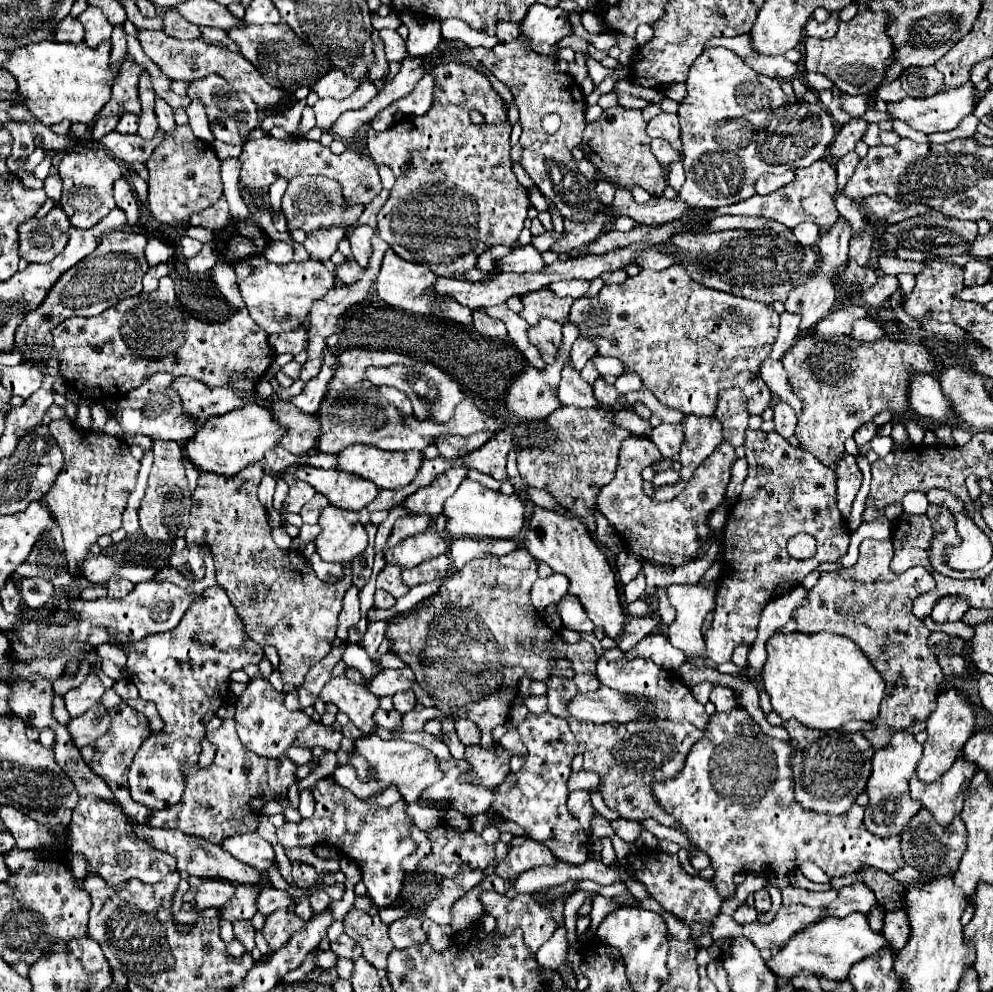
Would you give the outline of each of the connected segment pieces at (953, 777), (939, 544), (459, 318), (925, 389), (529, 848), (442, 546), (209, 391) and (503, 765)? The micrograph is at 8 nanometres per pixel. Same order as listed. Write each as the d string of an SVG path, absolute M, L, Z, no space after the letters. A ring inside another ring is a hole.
M958 757L952 769L948 769L944 777L934 783L922 783L918 777L912 777L910 797L920 801L920 805L932 813L934 821L938 821L938 825L948 825L962 811L962 799L974 771L974 763Z
M936 505L928 507L928 517L930 517L932 527L934 527L934 539L932 539L932 547L930 547L934 569L938 573L954 577L954 579L968 579L972 575L972 571L956 571L944 561L946 545L958 545L958 533L956 533L954 517L950 515L950 511L940 509Z
M392 249L386 251L378 279L376 279L376 293L380 295L382 301L386 301L392 307L400 307L418 315L432 315L438 319L446 319L446 321L456 321L462 325L472 325L472 309L464 307L462 303L458 303L454 297L450 295L438 295L434 293L430 287L438 281L438 277L426 267L426 265L418 265L418 263L408 263L404 259L400 259Z
M918 373L918 377L910 377L910 407L912 407L920 417L930 419L930 421L952 421L952 419L954 419L952 407L950 407L948 399L944 397L938 379L934 379L934 377L930 377L930 375L924 375L924 373Z
M527 838L522 845L512 847L505 859L496 866L496 873L514 884L520 873L544 864L555 865L556 862L546 845Z
M432 531L418 533L406 541L402 541L398 547L386 551L386 563L396 563L400 567L414 567L422 561L434 559L442 553L446 553L448 543Z
M174 377L170 389L180 397L184 415L194 421L194 431L198 431L210 417L220 417L232 409L238 409L250 401L258 401L258 395L236 397L230 387L208 387L192 377Z
M472 745L466 747L466 755L464 755L470 763L472 763L472 771L462 775L464 779L470 779L474 783L480 783L484 787L494 789L498 787L506 775L510 773L510 755L494 755L494 749L486 751L480 745Z

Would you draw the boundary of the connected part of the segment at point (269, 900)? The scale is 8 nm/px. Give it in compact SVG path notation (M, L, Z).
M264 887L258 895L258 911L264 915L270 915L278 909L288 909L294 903L294 897L284 889Z

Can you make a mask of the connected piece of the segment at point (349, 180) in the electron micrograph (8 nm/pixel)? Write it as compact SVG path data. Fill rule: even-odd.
M266 135L262 139L252 139L242 147L240 165L240 187L246 189L248 195L256 197L264 209L268 209L268 189L278 177L292 179L296 175L324 175L328 179L334 179L340 183L344 201L346 205L350 205L350 209L354 205L368 205L382 191L376 163L368 155L362 155L352 149L346 149L342 155L334 155L330 147L324 147L320 141L310 141L300 135L288 135L284 139Z

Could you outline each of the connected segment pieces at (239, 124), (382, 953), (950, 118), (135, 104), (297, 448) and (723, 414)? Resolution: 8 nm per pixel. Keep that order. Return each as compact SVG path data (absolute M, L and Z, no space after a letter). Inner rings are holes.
M218 73L210 75L210 77L202 77L202 81L190 81L188 87L188 99L190 101L200 101L206 109L206 117L210 121L210 131L214 135L214 139L230 143L230 145L244 145L244 137L258 127L258 105L254 105L254 101L250 101L250 97L246 97L246 93L238 93L234 89L230 89L228 81L222 81L222 77L218 77Z
M350 909L344 917L344 933L362 945L362 955L376 969L386 967L386 957L394 949L388 939L388 925L378 915L368 915L360 909Z
M968 81L966 85L962 85L962 89L950 89L950 91L942 91L936 93L934 97L926 97L926 99L914 99L914 97L906 97L900 103L888 103L890 115L908 123L910 127L914 127L916 131L922 133L936 133L936 131L952 131L956 125L962 123L964 117L974 113L974 105L976 105L976 87Z
M126 61L122 65L122 71L118 73L118 81L114 83L112 97L100 111L100 115L112 115L112 113L140 113L140 101L138 101L138 77L144 71L142 65L136 65L134 61Z
M282 399L272 401L272 409L278 423L288 429L280 441L284 449L294 455L306 455L308 451L316 449L318 437L322 433L322 425L318 425L318 413L304 413L290 401Z
M726 389L718 393L718 407L714 415L722 423L724 441L730 441L730 445L740 447L744 443L744 431L748 429L744 393L740 389Z

